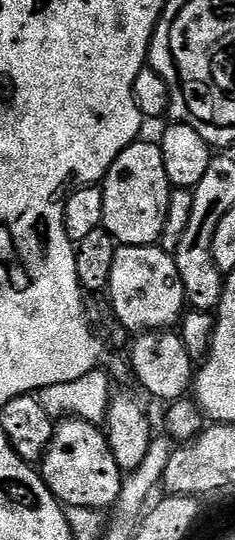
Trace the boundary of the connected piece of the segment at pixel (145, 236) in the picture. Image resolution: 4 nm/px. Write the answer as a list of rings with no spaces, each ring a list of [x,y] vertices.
[[[137,140],[129,144],[116,157],[104,176],[104,225],[122,246],[154,246],[159,243],[170,196],[174,189],[168,183],[166,164],[162,164],[162,152],[155,141]]]

